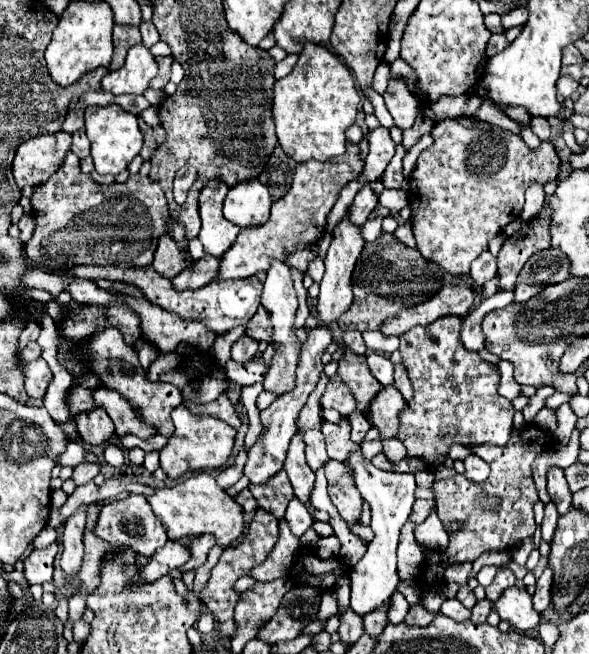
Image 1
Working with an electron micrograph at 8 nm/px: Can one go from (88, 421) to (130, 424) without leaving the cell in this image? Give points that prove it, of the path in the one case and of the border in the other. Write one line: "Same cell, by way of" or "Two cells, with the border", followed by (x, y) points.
Two cells, with the border (96, 407), (102, 406), (105, 408), (111, 420), (113, 420), (116, 428), (115, 438)

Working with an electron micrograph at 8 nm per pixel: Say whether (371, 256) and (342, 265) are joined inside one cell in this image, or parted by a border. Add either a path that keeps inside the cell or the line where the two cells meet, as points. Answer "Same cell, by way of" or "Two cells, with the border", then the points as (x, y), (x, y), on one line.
Two cells, with the border (338, 321), (341, 314), (346, 312), (353, 303), (352, 273), (366, 243)

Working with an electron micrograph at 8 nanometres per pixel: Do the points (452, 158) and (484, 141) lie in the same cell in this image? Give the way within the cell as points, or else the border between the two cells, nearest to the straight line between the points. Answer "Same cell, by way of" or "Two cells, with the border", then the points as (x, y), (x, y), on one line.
Same cell, by way of (469, 151)

